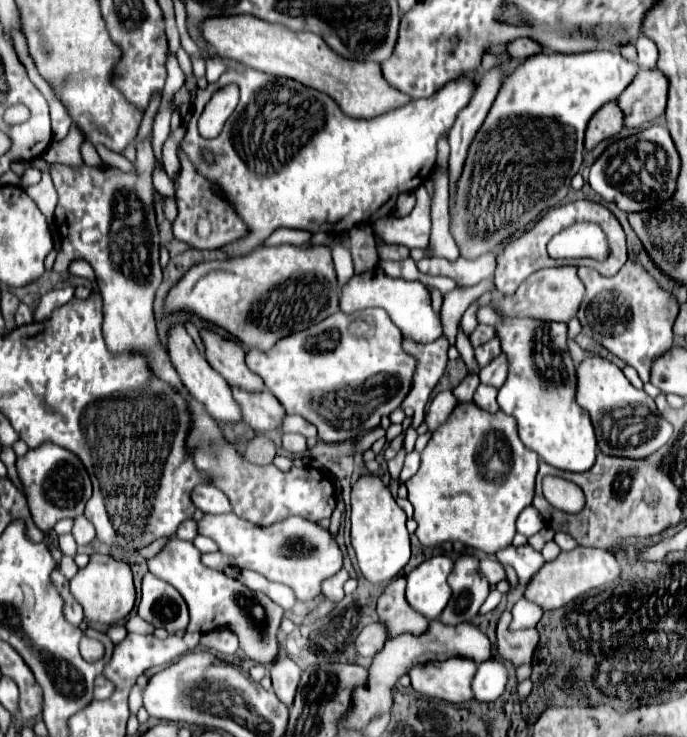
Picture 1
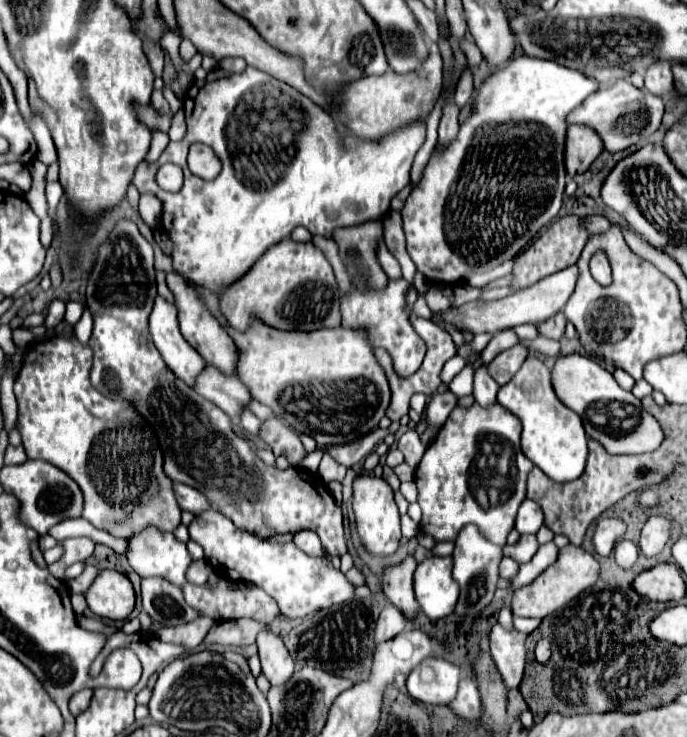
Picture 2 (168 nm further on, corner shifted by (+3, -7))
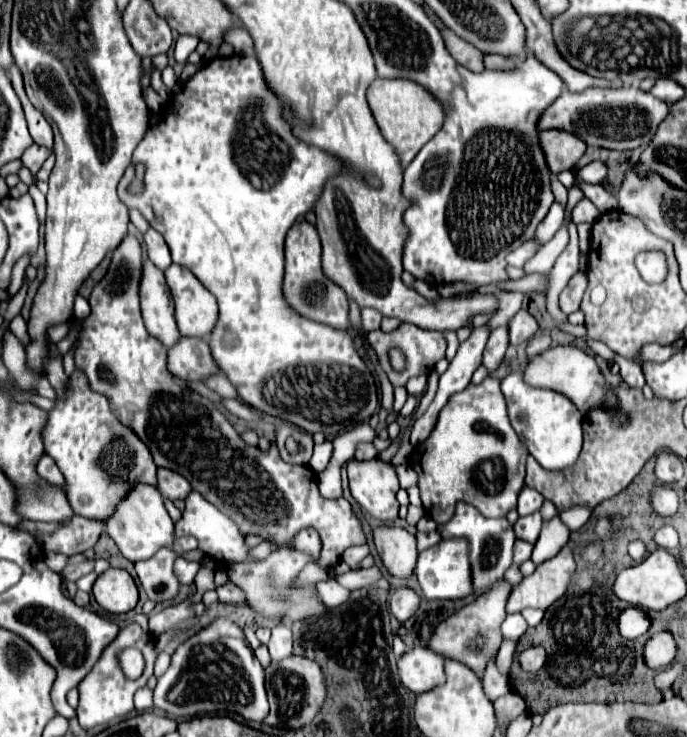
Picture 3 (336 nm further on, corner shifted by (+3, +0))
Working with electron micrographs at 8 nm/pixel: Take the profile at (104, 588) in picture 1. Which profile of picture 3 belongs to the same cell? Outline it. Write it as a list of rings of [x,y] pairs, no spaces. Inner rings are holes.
[[[109,569],[97,577],[93,585],[95,601],[109,613],[127,613],[139,601],[133,577],[123,569]]]

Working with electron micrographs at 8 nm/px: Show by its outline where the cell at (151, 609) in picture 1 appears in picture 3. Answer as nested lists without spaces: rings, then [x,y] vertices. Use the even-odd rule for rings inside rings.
[[[159,549],[155,557],[149,557],[147,561],[135,563],[137,577],[149,595],[151,601],[163,603],[163,601],[173,601],[179,589],[177,577],[173,573],[173,561],[175,553],[171,549]]]

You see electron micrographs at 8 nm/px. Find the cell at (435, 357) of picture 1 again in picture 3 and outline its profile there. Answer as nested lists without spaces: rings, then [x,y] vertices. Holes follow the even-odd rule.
[[[401,323],[391,333],[383,333],[379,329],[377,331],[371,331],[367,335],[367,339],[373,345],[373,349],[377,351],[379,361],[381,361],[381,367],[383,367],[383,371],[387,373],[387,377],[389,377],[389,381],[393,385],[405,385],[407,379],[409,377],[415,377],[415,375],[429,375],[433,371],[435,363],[445,357],[445,349],[447,349],[447,341],[445,341],[445,337],[439,331],[427,331],[427,329],[421,329],[421,327],[411,325],[411,323]],[[385,347],[399,347],[401,349],[401,353],[405,355],[405,369],[403,371],[395,373],[395,369],[391,369],[391,363],[385,357]]]

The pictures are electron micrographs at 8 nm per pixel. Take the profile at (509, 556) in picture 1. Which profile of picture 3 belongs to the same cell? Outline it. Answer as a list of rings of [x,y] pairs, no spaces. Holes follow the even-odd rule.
[[[531,513],[531,517],[519,517],[517,523],[515,523],[513,527],[515,527],[515,535],[517,535],[517,539],[535,543],[537,537],[539,537],[541,525],[543,525],[541,513]]]

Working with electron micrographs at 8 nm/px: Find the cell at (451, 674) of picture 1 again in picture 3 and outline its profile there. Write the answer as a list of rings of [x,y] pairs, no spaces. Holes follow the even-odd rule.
[[[413,647],[397,661],[401,683],[413,693],[425,693],[445,683],[443,657],[425,647]]]

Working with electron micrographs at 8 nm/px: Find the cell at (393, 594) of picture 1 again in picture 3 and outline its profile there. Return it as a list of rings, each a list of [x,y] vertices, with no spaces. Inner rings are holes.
[[[375,527],[375,547],[385,567],[395,577],[409,577],[417,563],[415,537],[403,527]]]

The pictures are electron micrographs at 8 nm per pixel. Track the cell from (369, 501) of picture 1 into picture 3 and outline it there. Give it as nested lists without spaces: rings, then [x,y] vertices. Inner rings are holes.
[[[351,459],[347,463],[347,475],[351,495],[363,507],[363,511],[383,523],[397,519],[399,503],[395,493],[399,489],[399,481],[393,463],[385,463],[381,459]]]

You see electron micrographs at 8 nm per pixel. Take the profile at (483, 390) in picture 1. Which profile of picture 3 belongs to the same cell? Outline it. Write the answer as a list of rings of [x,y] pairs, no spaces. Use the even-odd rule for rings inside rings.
[[[507,325],[493,329],[491,337],[489,337],[489,343],[485,347],[485,353],[483,353],[483,365],[489,371],[493,371],[501,363],[505,351],[507,351],[507,345],[509,345],[509,341],[507,341]]]

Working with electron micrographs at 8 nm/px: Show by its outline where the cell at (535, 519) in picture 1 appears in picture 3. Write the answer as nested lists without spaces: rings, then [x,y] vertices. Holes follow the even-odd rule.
[[[523,487],[519,493],[519,501],[517,501],[517,511],[519,515],[529,515],[533,511],[539,511],[543,503],[543,497],[539,491],[531,489],[531,487]]]

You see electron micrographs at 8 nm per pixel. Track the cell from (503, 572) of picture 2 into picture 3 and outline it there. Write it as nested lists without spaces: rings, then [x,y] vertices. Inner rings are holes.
[[[515,541],[515,555],[513,555],[513,561],[517,563],[517,565],[521,565],[523,561],[527,561],[529,557],[531,557],[531,553],[533,553],[533,545],[531,543],[527,543],[527,541]]]

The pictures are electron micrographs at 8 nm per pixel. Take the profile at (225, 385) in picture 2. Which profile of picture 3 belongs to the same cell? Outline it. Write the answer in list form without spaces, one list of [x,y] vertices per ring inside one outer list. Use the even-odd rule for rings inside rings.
[[[179,337],[179,341],[167,349],[167,369],[183,381],[201,381],[219,371],[207,341],[201,337]]]

